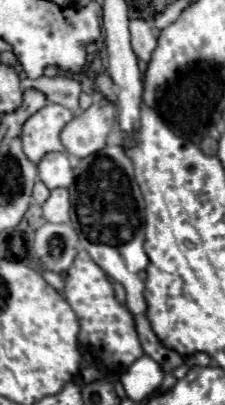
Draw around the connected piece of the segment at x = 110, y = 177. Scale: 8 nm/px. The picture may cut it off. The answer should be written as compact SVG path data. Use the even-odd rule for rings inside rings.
M106 145L102 151L80 159L80 163L74 169L70 199L72 199L72 223L78 233L80 245L88 251L94 263L104 269L108 277L122 283L126 289L128 295L126 305L136 317L136 329L144 353L152 357L162 371L166 373L174 371L178 365L182 365L184 361L182 355L162 345L162 341L156 337L156 333L150 327L150 321L144 315L146 311L144 283L138 277L138 273L144 271L148 265L148 255L142 247L144 245L144 199L134 179L132 163L124 155L124 149L120 145Z

